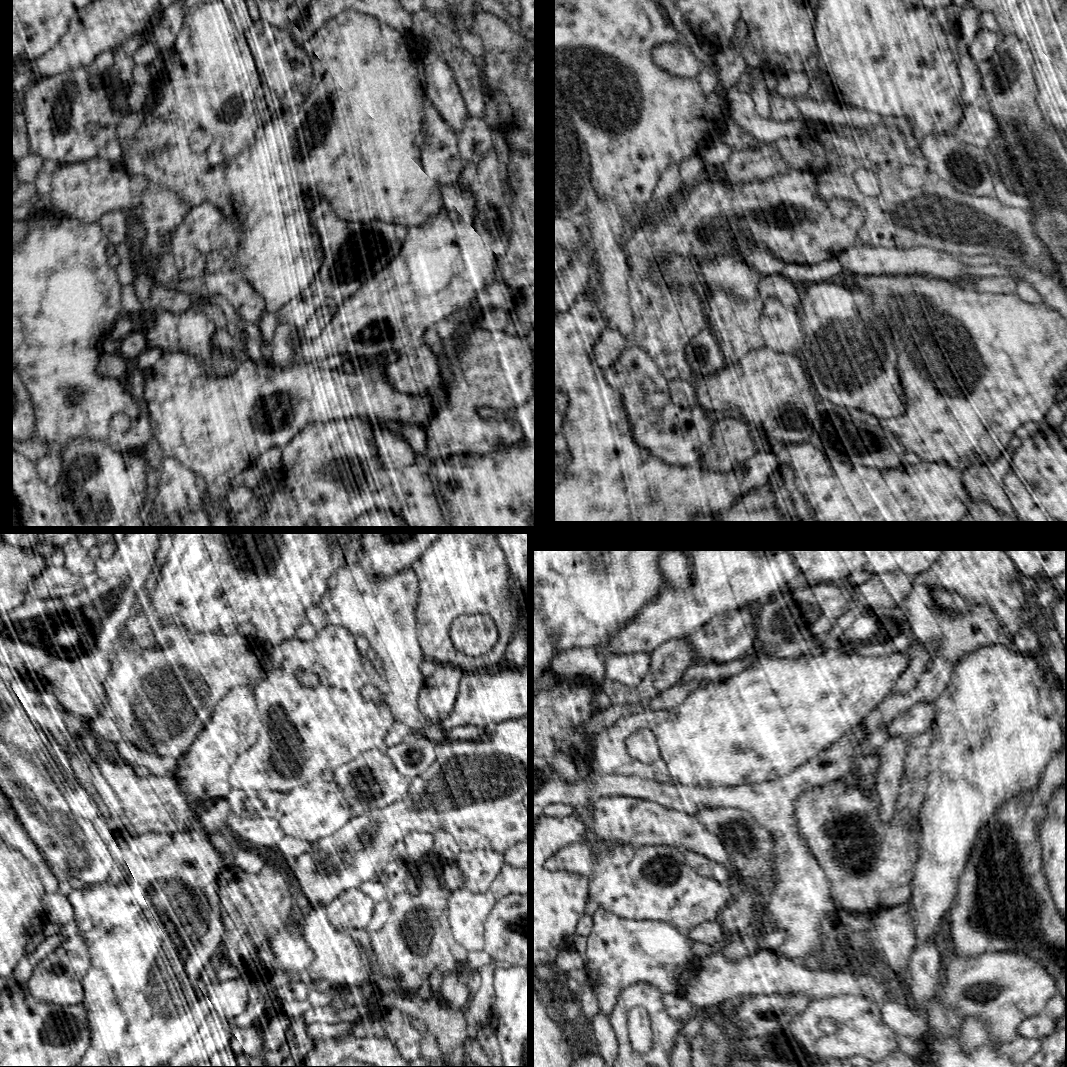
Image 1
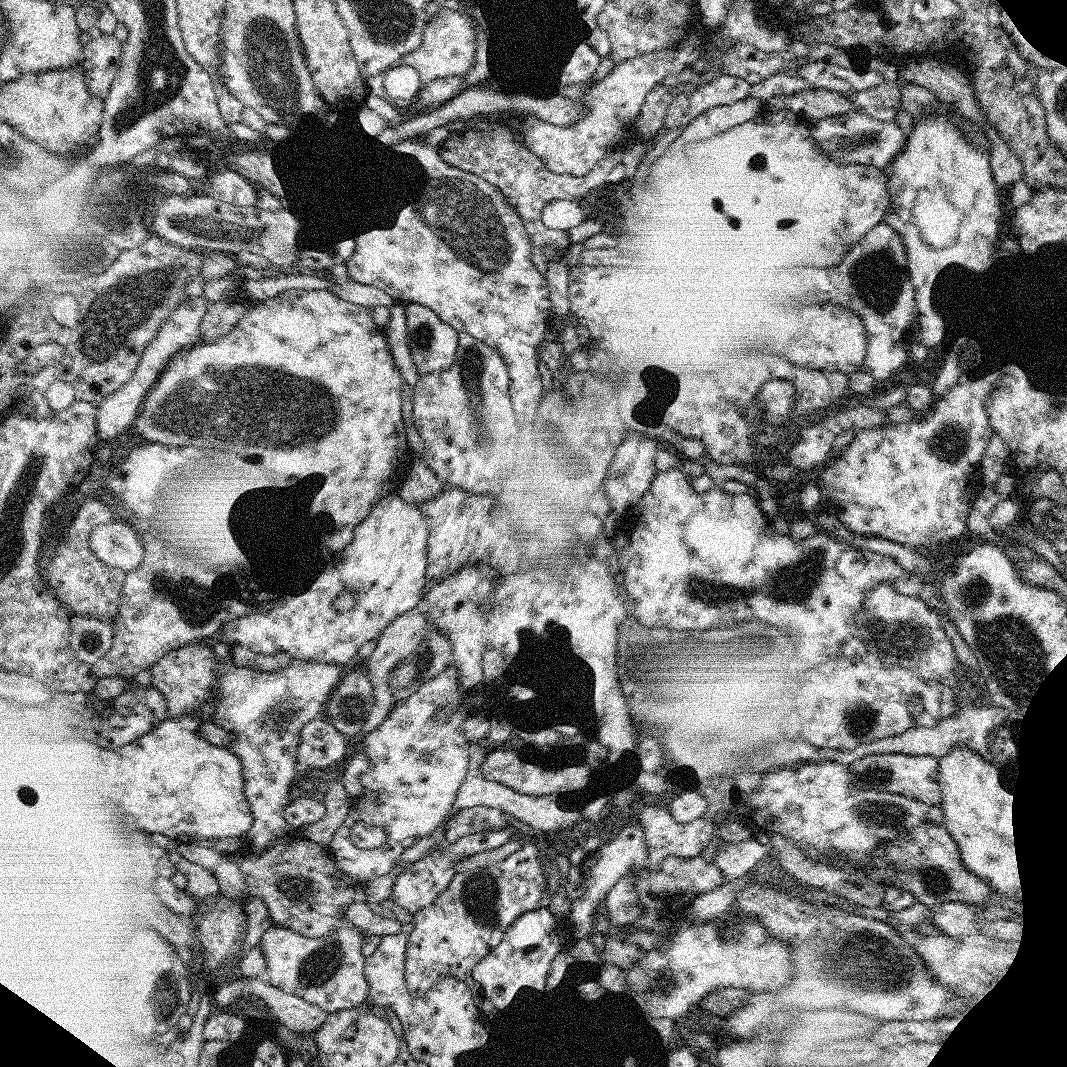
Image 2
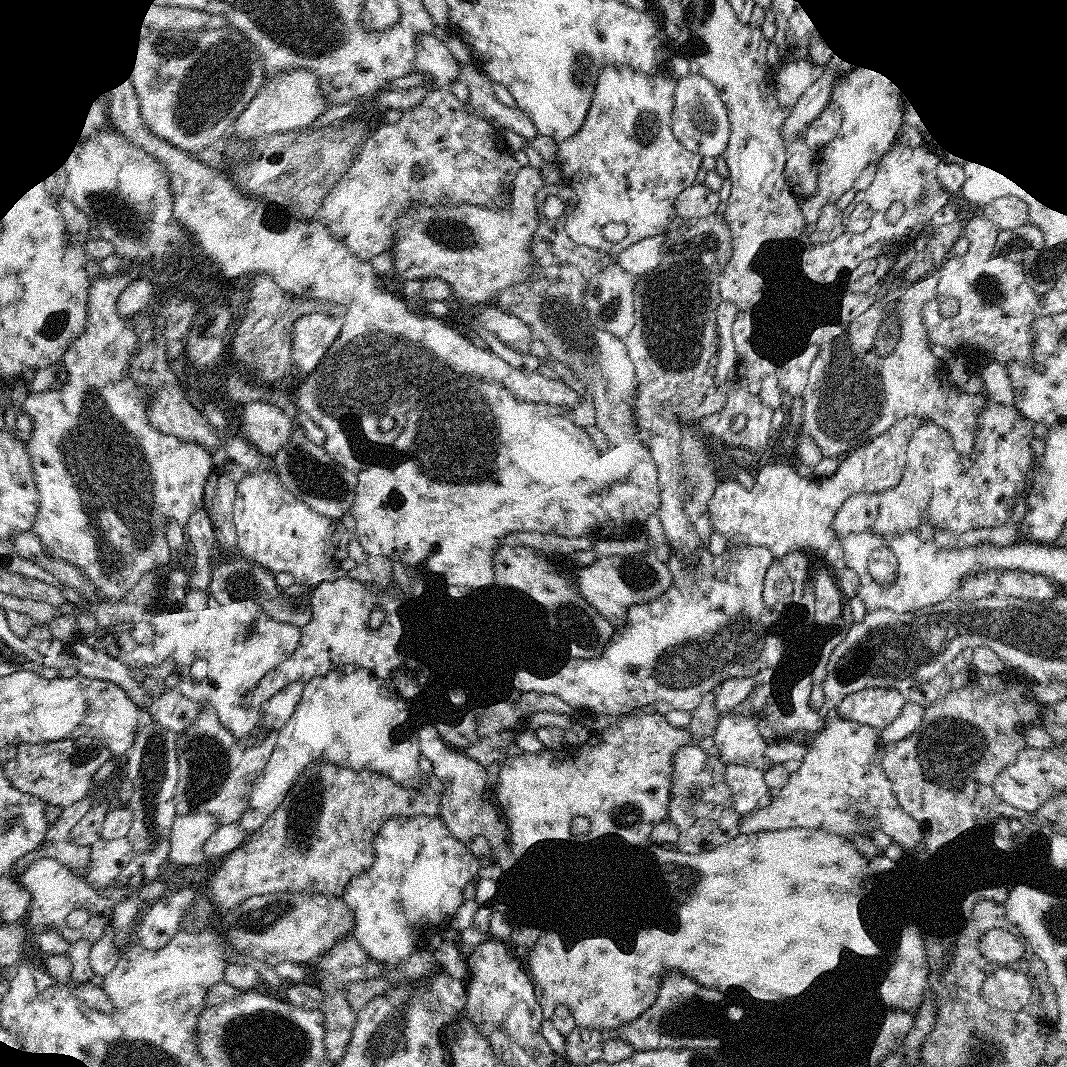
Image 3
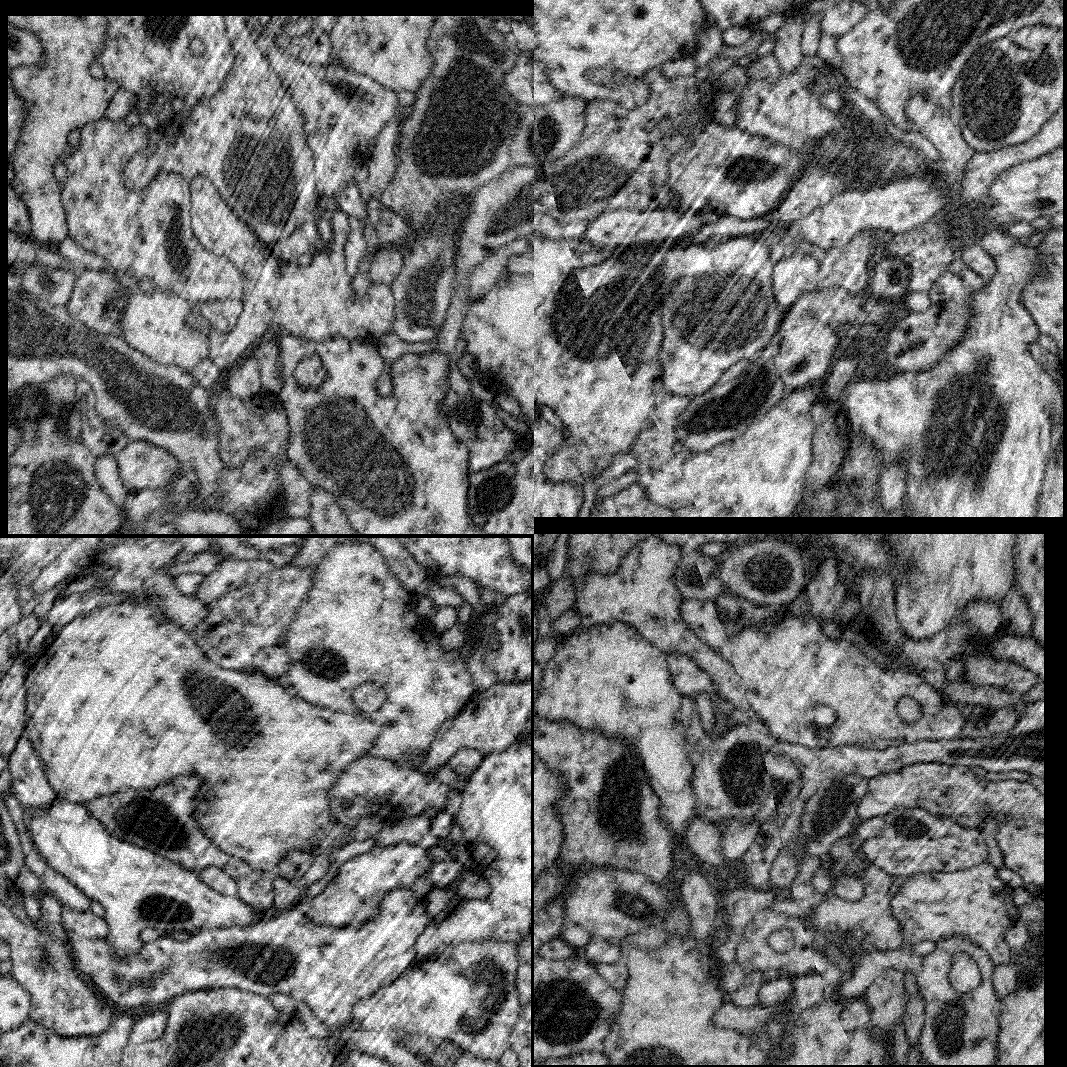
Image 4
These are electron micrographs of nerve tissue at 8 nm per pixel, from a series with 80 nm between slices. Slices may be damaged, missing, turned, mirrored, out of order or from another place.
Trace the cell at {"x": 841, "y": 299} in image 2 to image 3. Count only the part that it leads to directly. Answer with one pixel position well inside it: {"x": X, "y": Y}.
{"x": 687, "y": 1015}

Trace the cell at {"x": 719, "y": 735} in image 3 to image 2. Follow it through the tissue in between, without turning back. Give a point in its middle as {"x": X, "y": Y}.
{"x": 562, "y": 213}

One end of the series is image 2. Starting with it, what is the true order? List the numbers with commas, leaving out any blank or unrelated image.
2, 1, 4, 3

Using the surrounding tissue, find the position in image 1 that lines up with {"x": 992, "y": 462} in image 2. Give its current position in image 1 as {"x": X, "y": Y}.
{"x": 271, "y": 459}

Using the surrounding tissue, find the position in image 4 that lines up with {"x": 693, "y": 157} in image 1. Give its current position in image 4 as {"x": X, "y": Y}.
{"x": 848, "y": 104}

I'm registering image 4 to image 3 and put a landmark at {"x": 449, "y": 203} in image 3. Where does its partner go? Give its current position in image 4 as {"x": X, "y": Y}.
{"x": 752, "y": 147}

